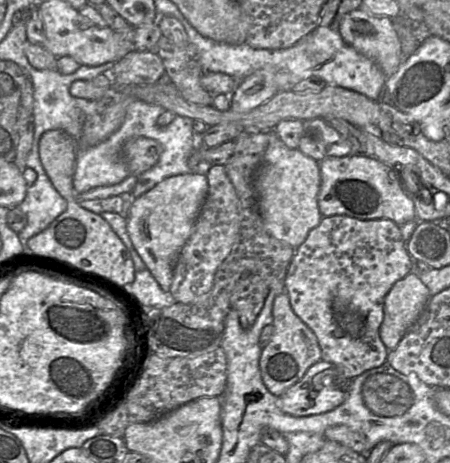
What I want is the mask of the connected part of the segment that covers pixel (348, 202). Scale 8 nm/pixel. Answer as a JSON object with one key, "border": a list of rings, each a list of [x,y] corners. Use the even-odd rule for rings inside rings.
{"border":[[[366,155],[329,157],[319,162],[319,211],[323,217],[347,215],[360,220],[390,219],[401,226],[417,221],[413,199],[404,191],[396,170]]]}

